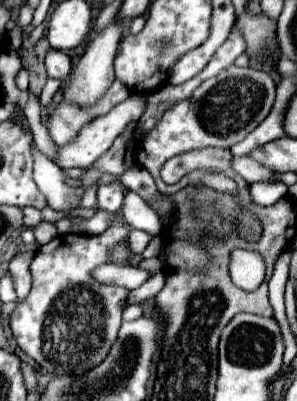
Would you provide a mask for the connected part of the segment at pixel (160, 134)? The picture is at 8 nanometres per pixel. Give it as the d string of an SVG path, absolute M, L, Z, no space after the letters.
M227 67L223 69L217 77L207 79L201 83L195 93L169 109L163 117L163 121L143 137L137 161L143 165L155 179L158 191L166 195L171 195L187 185L193 187L207 187L217 193L227 193L227 195L237 195L237 185L233 179L225 177L223 173L211 173L211 171L195 171L183 177L175 185L163 183L159 171L163 163L183 151L191 149L201 149L201 147L223 147L229 149L233 143L239 143L239 139L245 139L249 131L253 131L271 111L275 101L275 83L269 73L257 67Z

